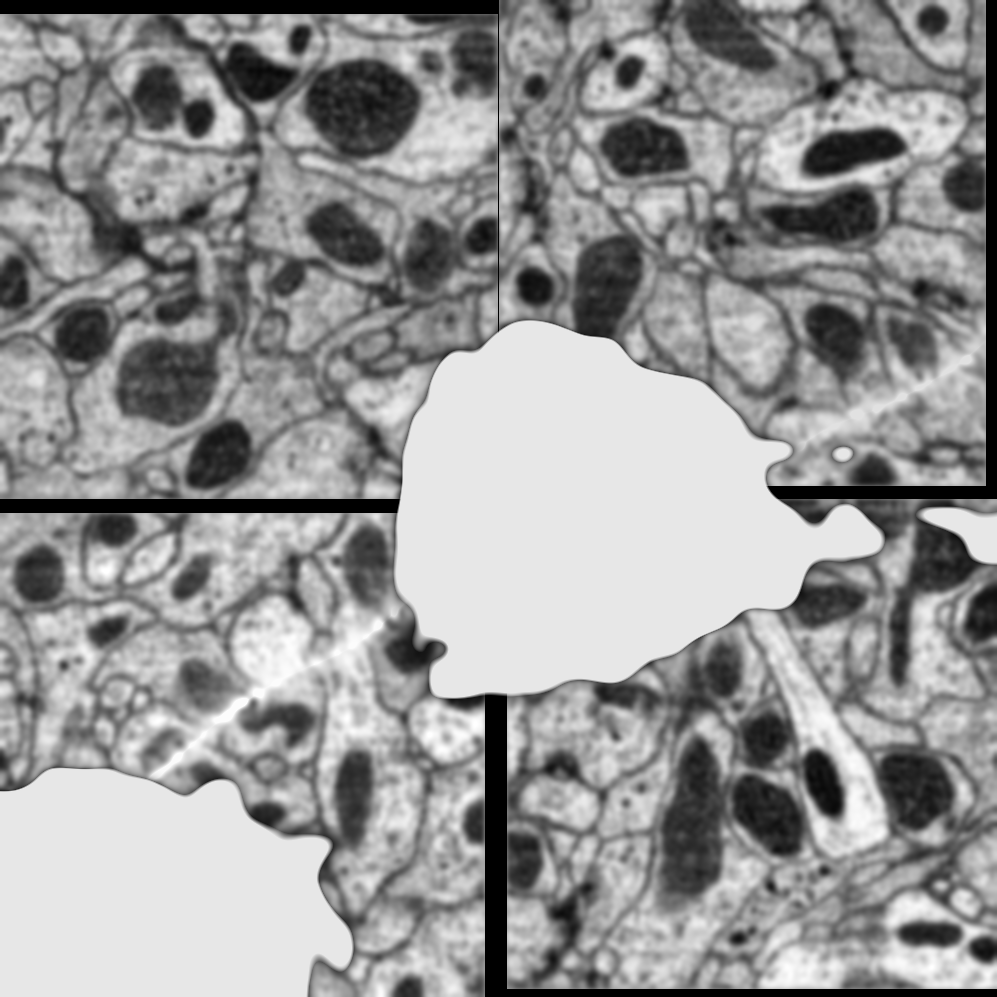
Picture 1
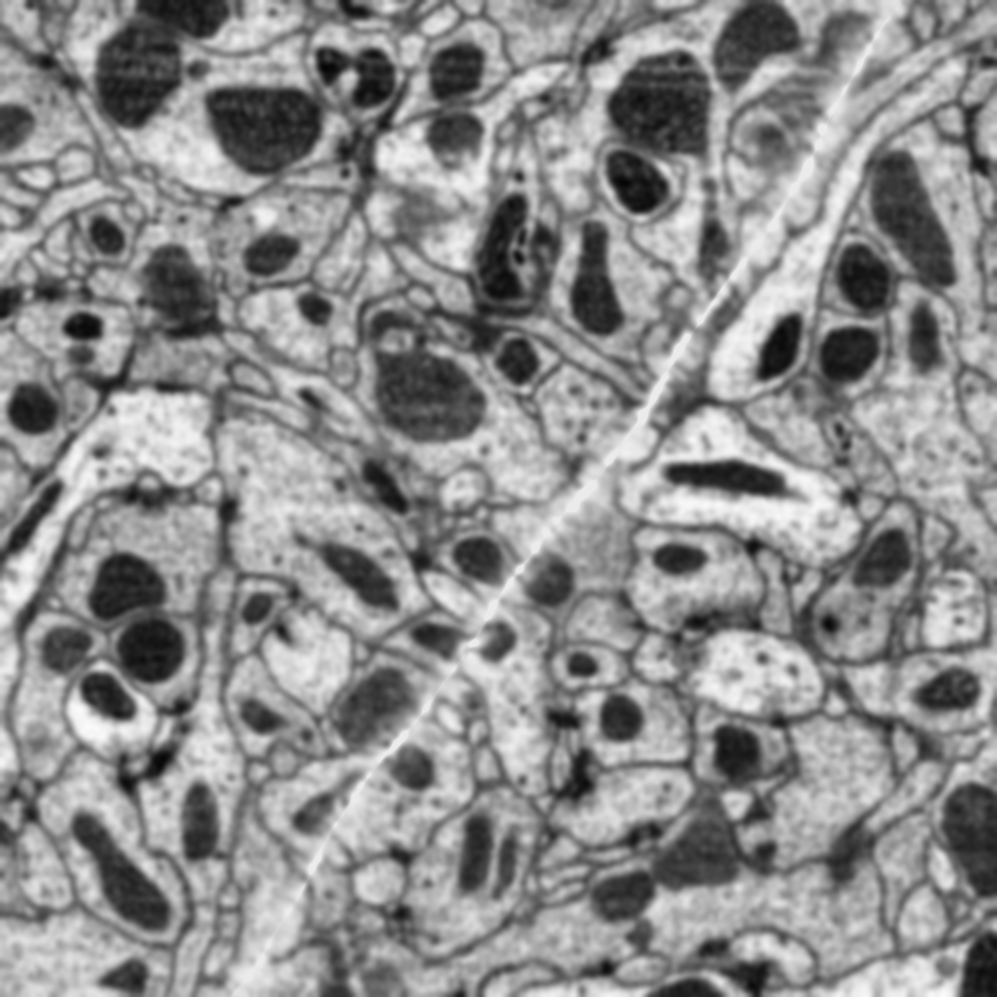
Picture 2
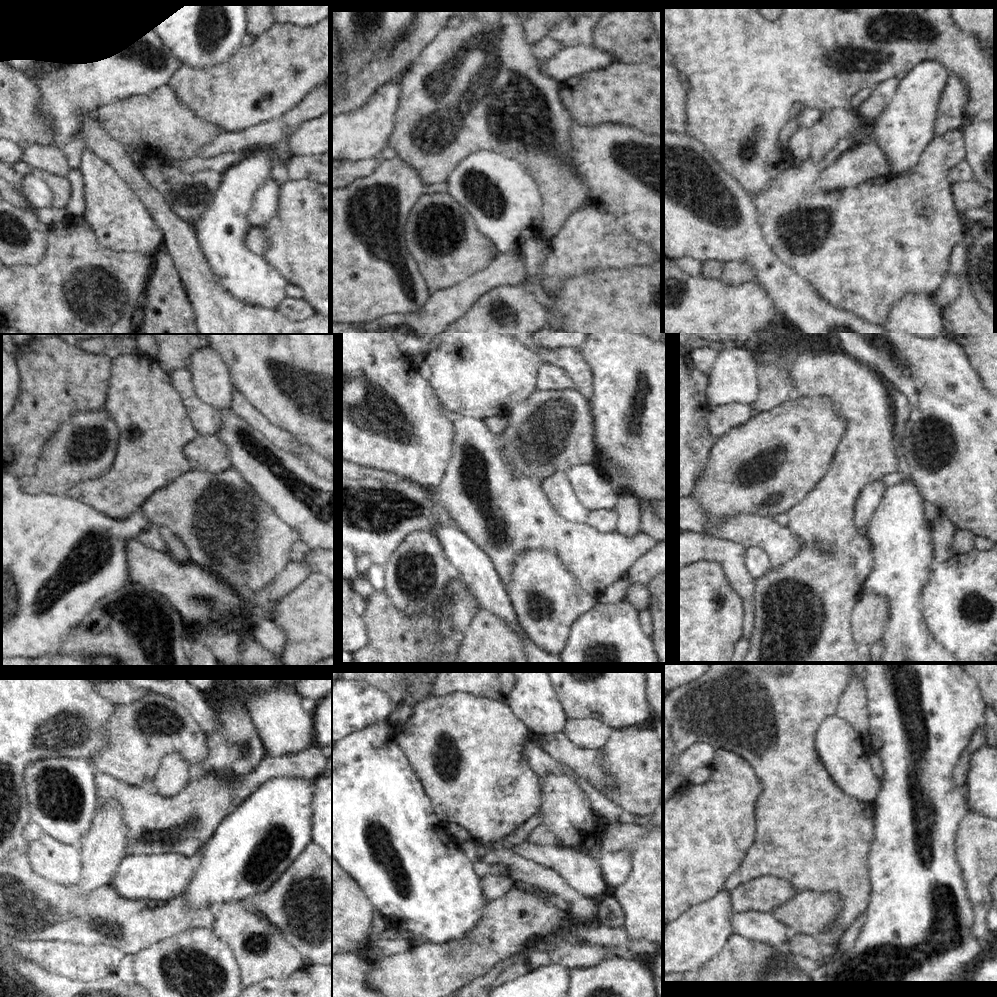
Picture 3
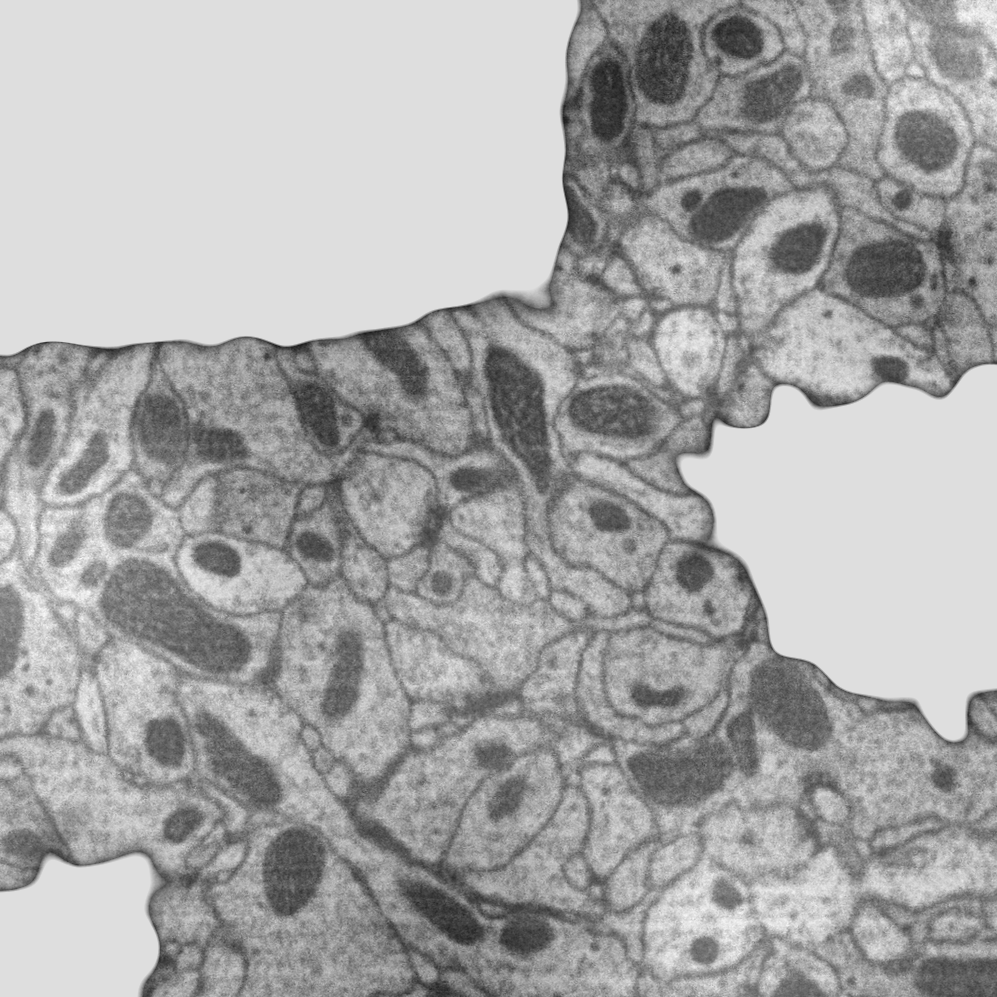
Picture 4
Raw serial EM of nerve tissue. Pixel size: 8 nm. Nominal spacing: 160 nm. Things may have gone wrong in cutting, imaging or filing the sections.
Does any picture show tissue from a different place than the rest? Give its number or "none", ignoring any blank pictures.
none

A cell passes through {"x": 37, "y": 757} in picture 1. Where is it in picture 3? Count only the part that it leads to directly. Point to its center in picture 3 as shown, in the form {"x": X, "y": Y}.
{"x": 506, "y": 516}

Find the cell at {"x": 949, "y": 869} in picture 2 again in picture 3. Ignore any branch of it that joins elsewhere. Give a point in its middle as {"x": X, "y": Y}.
{"x": 755, "y": 926}

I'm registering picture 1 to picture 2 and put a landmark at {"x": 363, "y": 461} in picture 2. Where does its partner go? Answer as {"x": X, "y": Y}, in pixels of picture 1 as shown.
{"x": 238, "y": 436}

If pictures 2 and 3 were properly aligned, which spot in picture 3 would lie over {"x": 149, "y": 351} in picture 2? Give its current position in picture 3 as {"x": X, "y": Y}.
{"x": 146, "y": 266}

